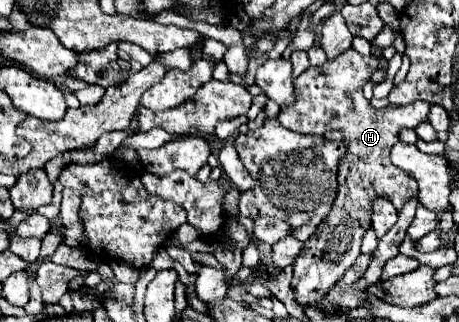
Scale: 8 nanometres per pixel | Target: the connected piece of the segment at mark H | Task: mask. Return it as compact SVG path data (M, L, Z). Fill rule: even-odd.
M348 49L342 53L342 57L337 57L334 61L326 61L322 67L310 67L306 73L298 75L294 81L294 91L296 91L296 103L292 107L282 107L278 121L290 129L290 131L298 131L298 133L326 133L326 131L342 131L346 135L344 143L348 147L346 157L342 159L340 167L338 167L338 199L334 201L334 207L328 215L328 219L324 219L316 231L312 233L312 237L308 241L304 241L304 247L300 251L300 255L294 261L294 277L292 277L292 291L296 295L296 301L300 305L310 305L314 303L314 299L320 299L328 287L332 287L338 279L342 279L344 271L356 261L356 257L360 255L360 241L362 235L366 233L366 229L370 229L370 199L374 199L374 195L386 195L396 209L402 209L406 201L414 199L418 195L418 185L414 183L414 179L410 179L410 175L406 175L404 171L394 169L394 165L390 163L390 149L392 145L398 141L398 131L404 127L416 127L420 123L428 122L428 111L430 111L430 103L420 103L414 101L405 106L397 106L390 104L384 109L376 109L370 105L370 101L362 95L362 87L368 83L372 71L378 67L378 61L372 55L360 55L356 49Z

